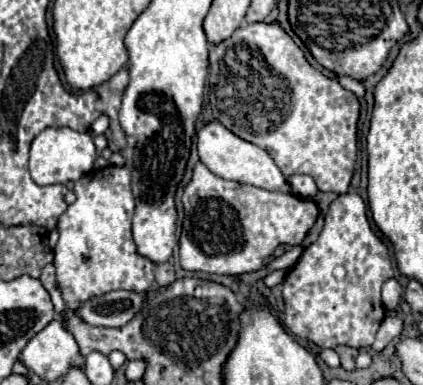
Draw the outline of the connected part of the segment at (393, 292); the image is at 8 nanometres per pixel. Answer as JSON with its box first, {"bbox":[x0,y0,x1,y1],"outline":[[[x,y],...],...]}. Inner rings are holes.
{"bbox":[382,278,402,310],"outline":[[[390,278],[384,286],[382,286],[382,302],[386,306],[386,310],[396,310],[400,300],[402,300],[402,286],[396,278]]]}

